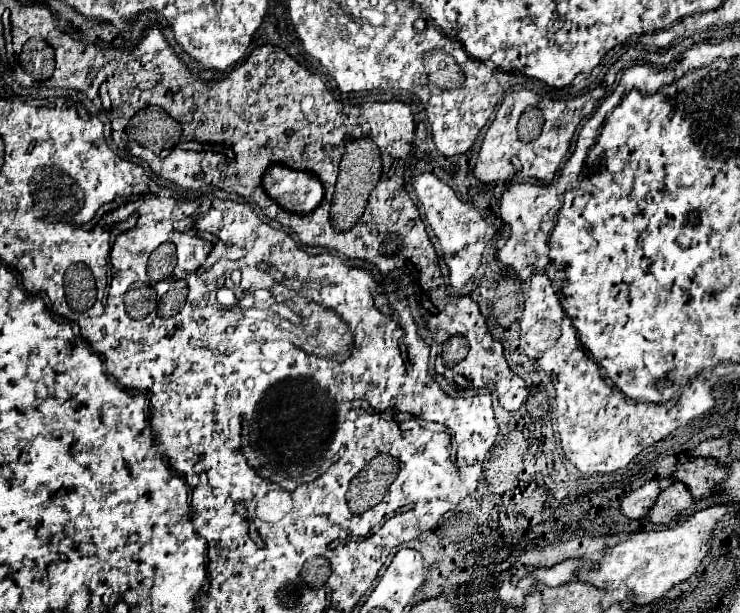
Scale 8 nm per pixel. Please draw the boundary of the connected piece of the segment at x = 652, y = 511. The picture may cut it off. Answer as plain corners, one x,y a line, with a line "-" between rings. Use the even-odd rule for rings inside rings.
672,483
658,495
658,499
648,509
644,519
650,523
656,523
656,525
668,525
668,523
676,521
692,505
694,505
694,499
688,493
686,485
684,483

